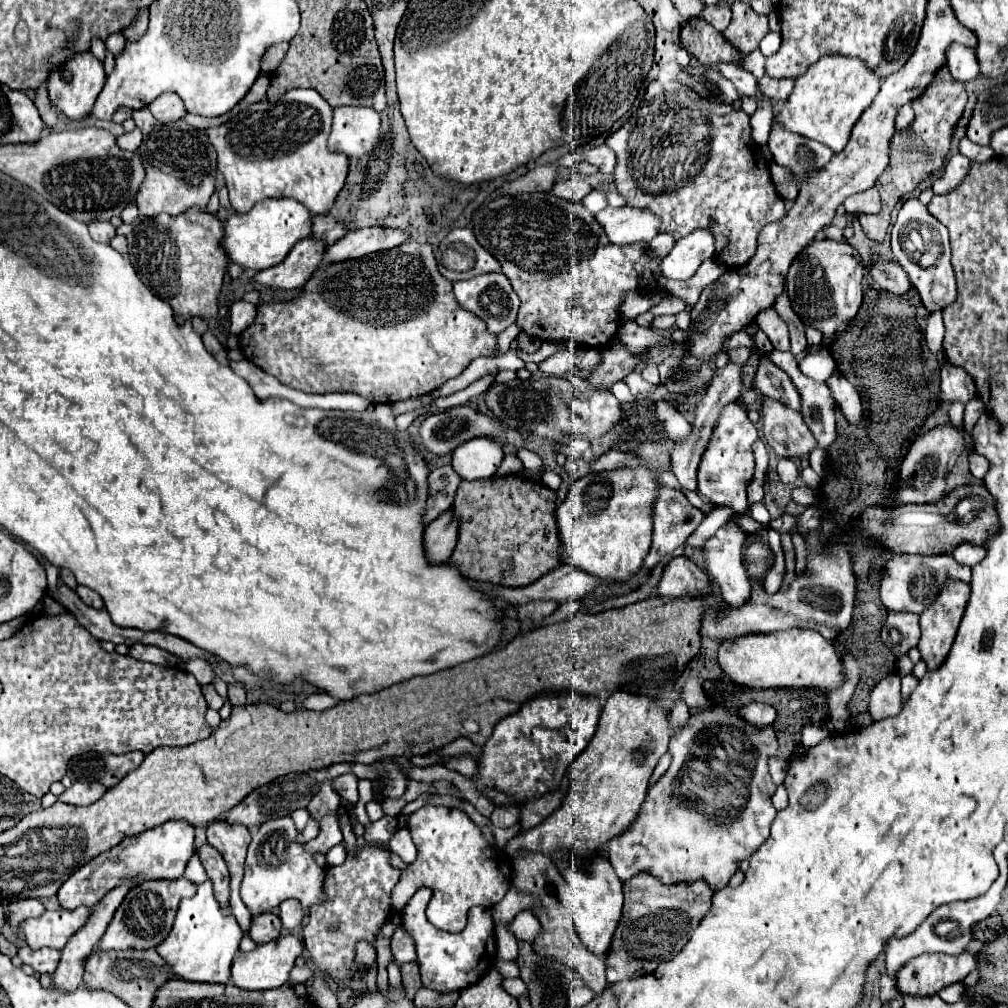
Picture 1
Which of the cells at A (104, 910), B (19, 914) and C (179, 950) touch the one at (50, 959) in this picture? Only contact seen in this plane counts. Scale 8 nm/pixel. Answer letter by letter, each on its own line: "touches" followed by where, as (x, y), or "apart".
A: touches (58, 962)
B: apart
C: apart

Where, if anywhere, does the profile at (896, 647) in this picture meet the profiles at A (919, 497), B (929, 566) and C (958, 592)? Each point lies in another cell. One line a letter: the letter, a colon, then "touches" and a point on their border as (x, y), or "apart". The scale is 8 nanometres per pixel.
A: apart
B: touches (904, 611)
C: touches (919, 630)

